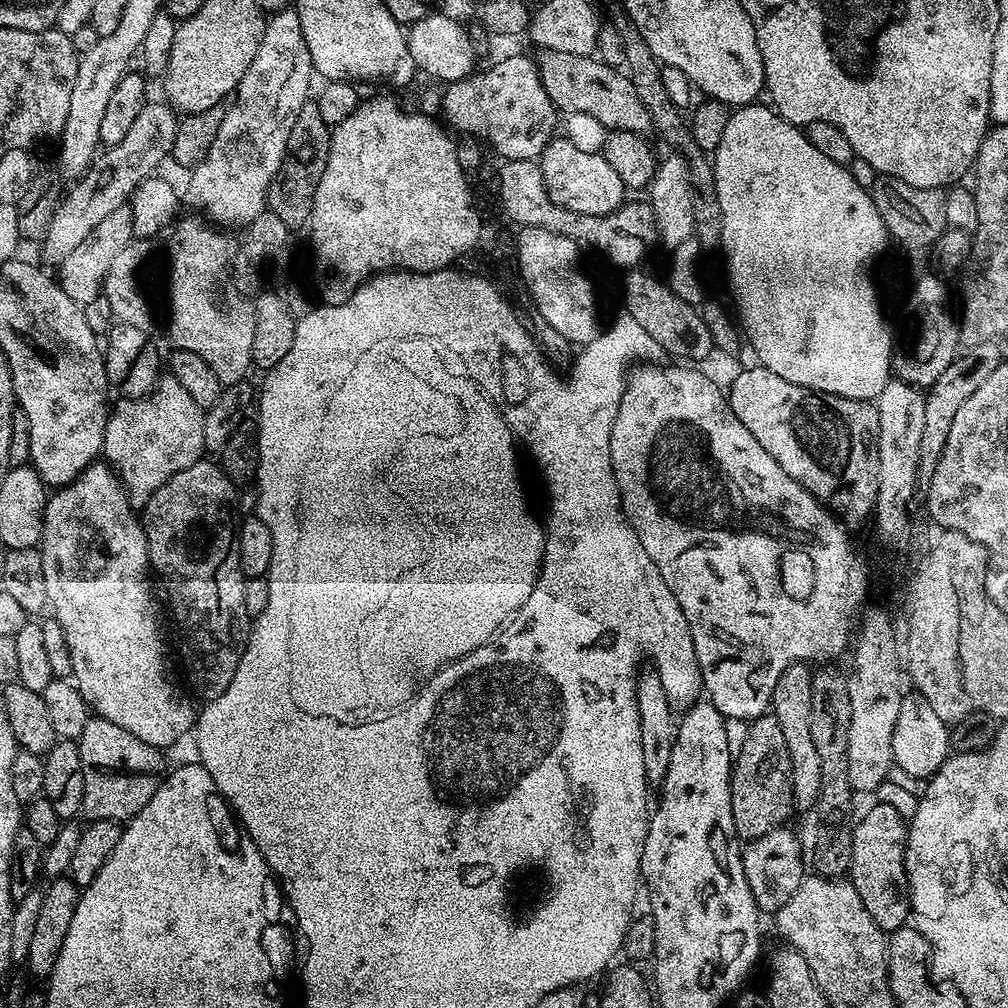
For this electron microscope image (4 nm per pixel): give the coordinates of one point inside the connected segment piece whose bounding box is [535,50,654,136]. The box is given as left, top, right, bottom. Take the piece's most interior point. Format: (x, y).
(583, 84)

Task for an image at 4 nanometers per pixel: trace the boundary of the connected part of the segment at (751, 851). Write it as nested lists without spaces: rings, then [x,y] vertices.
[[[781,826],[762,834],[756,840],[749,840],[743,845],[742,859],[746,882],[752,891],[757,909],[764,914],[775,914],[783,904],[790,902],[794,890],[804,880],[806,865],[800,849],[800,837],[788,826]]]

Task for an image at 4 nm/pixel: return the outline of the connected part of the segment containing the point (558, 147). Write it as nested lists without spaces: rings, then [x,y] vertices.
[[[553,138],[544,148],[544,153],[538,157],[538,163],[550,198],[566,210],[601,216],[613,212],[625,203],[626,189],[622,178],[618,178],[610,162],[606,162],[599,151],[587,152],[572,140]]]

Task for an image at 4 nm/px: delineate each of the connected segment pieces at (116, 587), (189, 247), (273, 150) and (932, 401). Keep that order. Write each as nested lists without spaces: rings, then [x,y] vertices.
[[[93,462],[79,476],[57,487],[44,507],[42,566],[46,570],[46,594],[50,612],[62,626],[70,646],[72,676],[82,698],[99,719],[114,722],[130,730],[142,742],[168,750],[194,728],[194,708],[172,696],[168,681],[168,652],[164,649],[164,632],[156,617],[152,588],[148,585],[148,533],[136,516],[120,477],[107,463]]]
[[[192,214],[196,216],[188,216],[185,220],[177,219],[172,232],[172,285],[168,288],[168,304],[166,300],[166,312],[168,308],[168,332],[172,335],[172,344],[182,350],[191,350],[194,354],[198,354],[198,358],[202,358],[206,362],[206,366],[210,366],[210,370],[214,370],[214,374],[218,374],[221,385],[236,386],[236,383],[247,374],[251,368],[254,368],[252,351],[254,350],[254,318],[256,310],[253,301],[238,291],[232,282],[230,275],[230,261],[234,255],[233,241],[228,241],[223,236],[223,231],[217,230],[203,215]]]
[[[285,10],[275,13],[265,23],[262,42],[254,54],[254,62],[250,62],[243,82],[236,87],[234,93],[236,105],[225,111],[222,126],[218,126],[218,134],[210,150],[191,169],[188,200],[196,207],[193,209],[203,213],[213,225],[243,226],[249,220],[253,220],[259,212],[265,211],[268,187],[274,174],[278,174],[278,166],[282,166],[286,142],[290,138],[290,130],[294,126],[298,110],[310,99],[308,87],[312,84],[312,76],[314,77],[314,69],[310,50],[306,46],[306,38],[302,34],[299,11]]]
[[[981,341],[973,345],[968,351],[970,351],[968,354],[964,355],[963,353],[953,360],[950,366],[942,372],[938,382],[933,384],[925,395],[925,428],[922,429],[921,441],[919,442],[917,470],[919,479],[927,480],[933,476],[934,470],[937,469],[938,458],[941,457],[942,450],[949,438],[950,426],[953,424],[954,416],[959,407],[978,390],[978,387],[982,386],[983,382],[986,382],[986,379],[997,369],[1004,358],[1000,346],[993,341]]]

